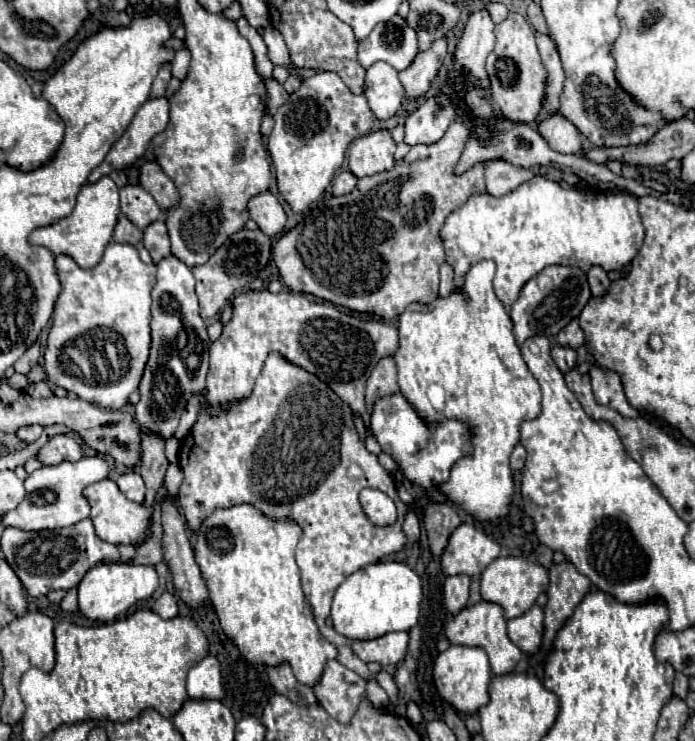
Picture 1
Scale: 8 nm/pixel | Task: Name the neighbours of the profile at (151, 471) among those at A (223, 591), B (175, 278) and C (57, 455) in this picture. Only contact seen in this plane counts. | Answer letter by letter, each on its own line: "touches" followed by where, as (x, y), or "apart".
A: apart
B: touches (155, 432)
C: apart

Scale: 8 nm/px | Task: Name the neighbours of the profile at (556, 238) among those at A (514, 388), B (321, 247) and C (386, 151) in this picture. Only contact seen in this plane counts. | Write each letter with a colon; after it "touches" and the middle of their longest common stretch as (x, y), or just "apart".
A: touches (492, 280)
B: touches (448, 216)
C: apart

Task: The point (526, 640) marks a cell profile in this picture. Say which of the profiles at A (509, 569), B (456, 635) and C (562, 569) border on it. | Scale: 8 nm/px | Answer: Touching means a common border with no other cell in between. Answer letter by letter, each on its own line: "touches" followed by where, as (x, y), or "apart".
A: touches (522, 614)
B: touches (511, 640)
C: touches (543, 631)

